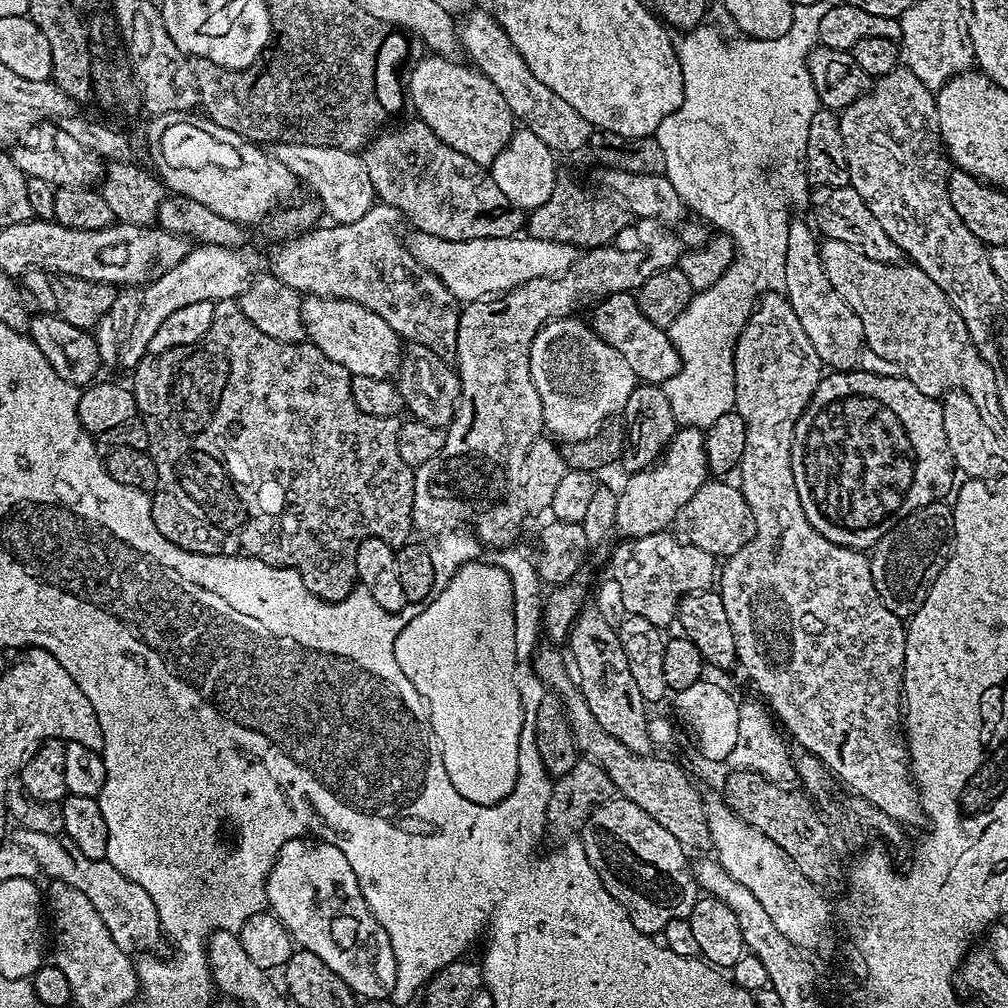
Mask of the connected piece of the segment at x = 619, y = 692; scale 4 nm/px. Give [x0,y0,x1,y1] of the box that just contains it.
[566,606,654,753]

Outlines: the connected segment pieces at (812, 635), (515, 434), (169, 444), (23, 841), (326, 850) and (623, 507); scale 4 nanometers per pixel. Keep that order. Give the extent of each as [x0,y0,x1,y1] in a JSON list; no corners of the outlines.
[[718,290,925,829],[443,245,657,480],[130,300,415,602],[14,827,162,954],[264,838,396,1002],[615,427,710,539]]

